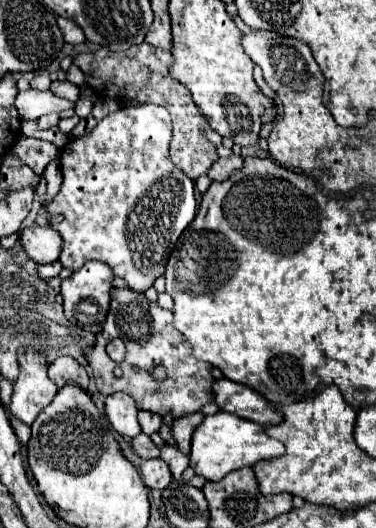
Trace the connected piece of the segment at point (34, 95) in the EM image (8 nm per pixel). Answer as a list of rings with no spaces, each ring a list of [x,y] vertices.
[[[26,90],[20,92],[16,98],[16,110],[22,120],[38,120],[44,114],[50,112],[62,112],[62,110],[72,110],[74,104],[54,96],[50,90],[40,92],[40,90]]]

